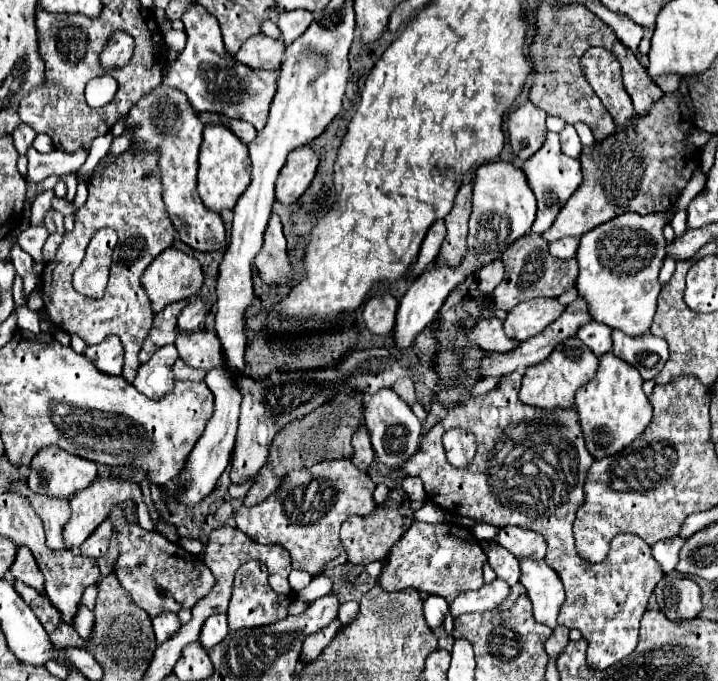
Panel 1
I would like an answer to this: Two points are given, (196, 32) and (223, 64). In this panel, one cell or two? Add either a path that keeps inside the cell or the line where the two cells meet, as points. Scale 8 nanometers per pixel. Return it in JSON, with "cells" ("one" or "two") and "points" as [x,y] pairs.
{"cells":"one","points":[[208,57]]}

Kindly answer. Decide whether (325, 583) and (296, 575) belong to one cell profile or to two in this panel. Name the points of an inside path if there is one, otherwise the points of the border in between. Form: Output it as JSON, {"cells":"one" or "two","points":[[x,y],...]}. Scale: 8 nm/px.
{"cells":"two","points":[[294,595],[297,592],[299,592],[299,590],[306,588],[311,583],[311,580],[313,580],[313,577]]}

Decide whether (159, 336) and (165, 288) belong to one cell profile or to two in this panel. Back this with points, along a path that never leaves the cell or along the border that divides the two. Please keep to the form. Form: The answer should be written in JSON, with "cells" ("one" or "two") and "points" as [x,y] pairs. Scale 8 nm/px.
{"cells":"two","points":[[154,313],[160,312],[161,310],[163,310],[163,308],[165,308],[165,306],[168,306],[173,302],[189,300]]}

